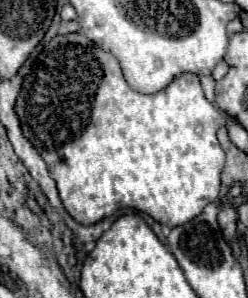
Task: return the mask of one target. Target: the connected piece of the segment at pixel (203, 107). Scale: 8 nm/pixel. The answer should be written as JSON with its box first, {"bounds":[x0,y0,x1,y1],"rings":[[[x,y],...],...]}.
{"bounds":[16,33,226,227],"rings":[[[70,33],[70,35],[56,35],[48,45],[42,45],[36,49],[36,59],[32,63],[32,73],[24,79],[24,85],[22,85],[22,91],[20,91],[20,97],[16,101],[16,113],[20,117],[20,123],[22,123],[22,131],[24,135],[32,141],[32,145],[40,151],[40,155],[44,157],[48,169],[50,169],[50,175],[54,177],[56,185],[58,185],[58,191],[60,191],[60,199],[66,207],[66,211],[82,225],[92,225],[104,217],[110,217],[114,209],[124,209],[124,207],[132,207],[132,209],[138,209],[142,213],[148,213],[154,221],[162,223],[162,225],[170,225],[170,227],[176,227],[176,225],[184,225],[188,223],[190,219],[198,217],[202,213],[202,209],[214,201],[218,201],[218,195],[220,195],[220,175],[222,175],[222,167],[224,167],[224,151],[220,147],[220,143],[216,141],[216,131],[218,127],[226,125],[226,119],[224,115],[204,97],[204,91],[202,91],[202,85],[200,85],[200,77],[194,75],[194,73],[184,73],[180,77],[176,77],[166,89],[154,93],[154,95],[144,95],[144,93],[138,93],[134,91],[124,75],[122,75],[122,69],[118,65],[118,59],[108,53],[108,51],[102,51],[100,47],[96,47],[86,35],[82,33]]]}

